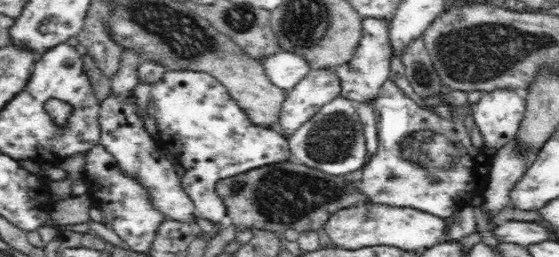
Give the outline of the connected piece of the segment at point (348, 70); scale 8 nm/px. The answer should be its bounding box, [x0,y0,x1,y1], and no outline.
[333,17,391,104]

